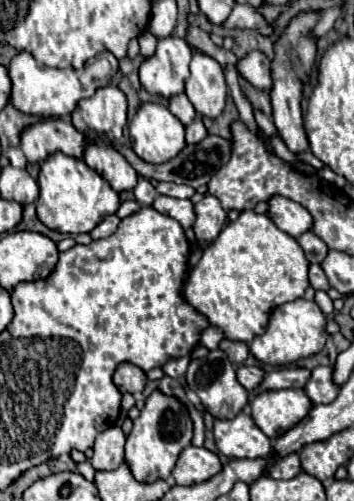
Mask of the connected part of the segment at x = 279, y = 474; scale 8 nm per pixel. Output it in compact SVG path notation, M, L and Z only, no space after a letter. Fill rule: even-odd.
M291 453L283 459L273 459L269 463L269 469L265 471L265 475L273 479L293 479L297 473L301 473L301 463L297 453Z

